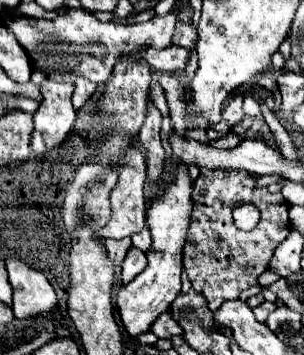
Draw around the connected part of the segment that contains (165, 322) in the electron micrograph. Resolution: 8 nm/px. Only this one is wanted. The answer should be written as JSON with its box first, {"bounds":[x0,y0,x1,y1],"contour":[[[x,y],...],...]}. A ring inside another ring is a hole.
{"bounds":[151,314,175,338],"contour":[[[165,314],[165,316],[159,316],[153,326],[151,326],[151,332],[157,336],[157,338],[169,338],[173,336],[171,334],[171,328],[175,328],[175,320],[171,318],[171,314]]]}

